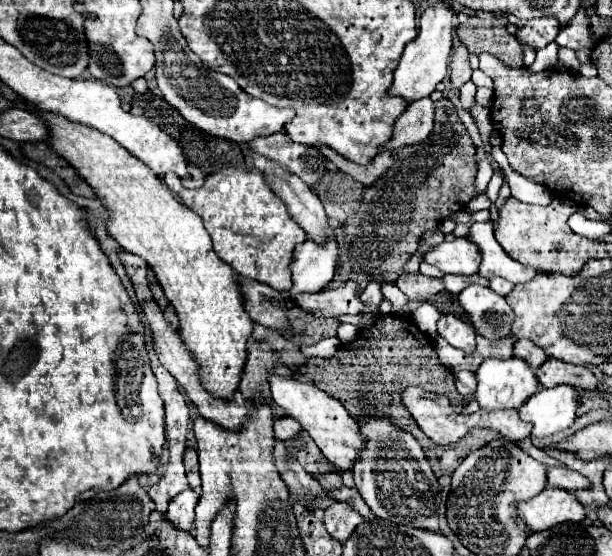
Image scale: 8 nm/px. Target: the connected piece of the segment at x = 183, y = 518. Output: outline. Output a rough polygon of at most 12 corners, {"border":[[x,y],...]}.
{"border":[[186,489],[172,497],[166,517],[190,531],[198,491]]}

